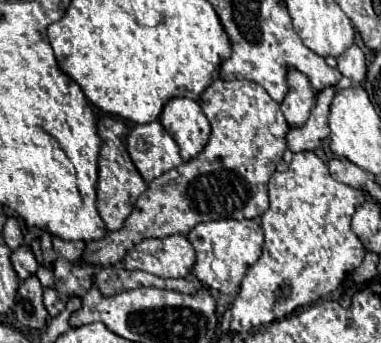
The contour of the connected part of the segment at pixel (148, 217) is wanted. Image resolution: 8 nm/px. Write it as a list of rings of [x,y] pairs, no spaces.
[[[215,80],[203,92],[199,104],[211,122],[211,138],[203,152],[193,158],[193,168],[189,160],[149,182],[147,192],[139,196],[125,226],[117,232],[109,232],[103,240],[87,244],[85,262],[113,266],[143,238],[187,234],[193,226],[207,220],[257,218],[269,208],[267,182],[287,150],[289,132],[279,104],[265,88],[249,80]]]

